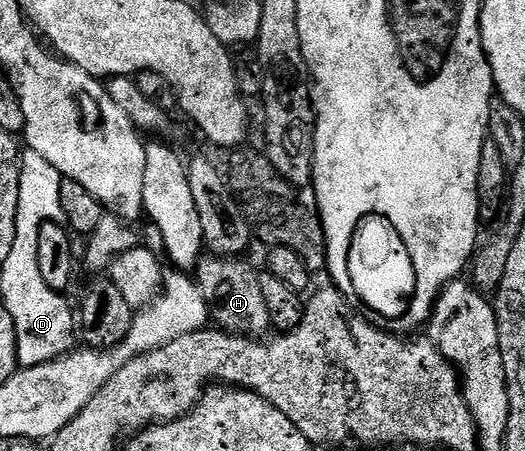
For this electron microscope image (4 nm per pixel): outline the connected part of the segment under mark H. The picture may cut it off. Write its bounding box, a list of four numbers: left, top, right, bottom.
[193,256,271,336]

